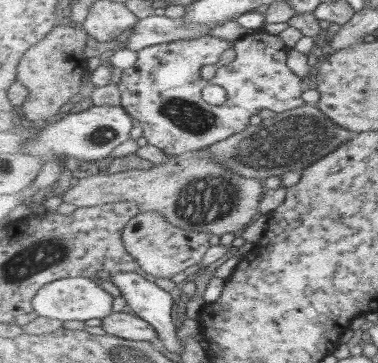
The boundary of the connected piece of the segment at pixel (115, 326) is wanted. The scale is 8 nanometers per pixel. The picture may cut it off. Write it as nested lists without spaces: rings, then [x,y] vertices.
[[[113,312],[103,320],[105,331],[125,340],[154,342],[160,339],[159,330],[134,312]]]

